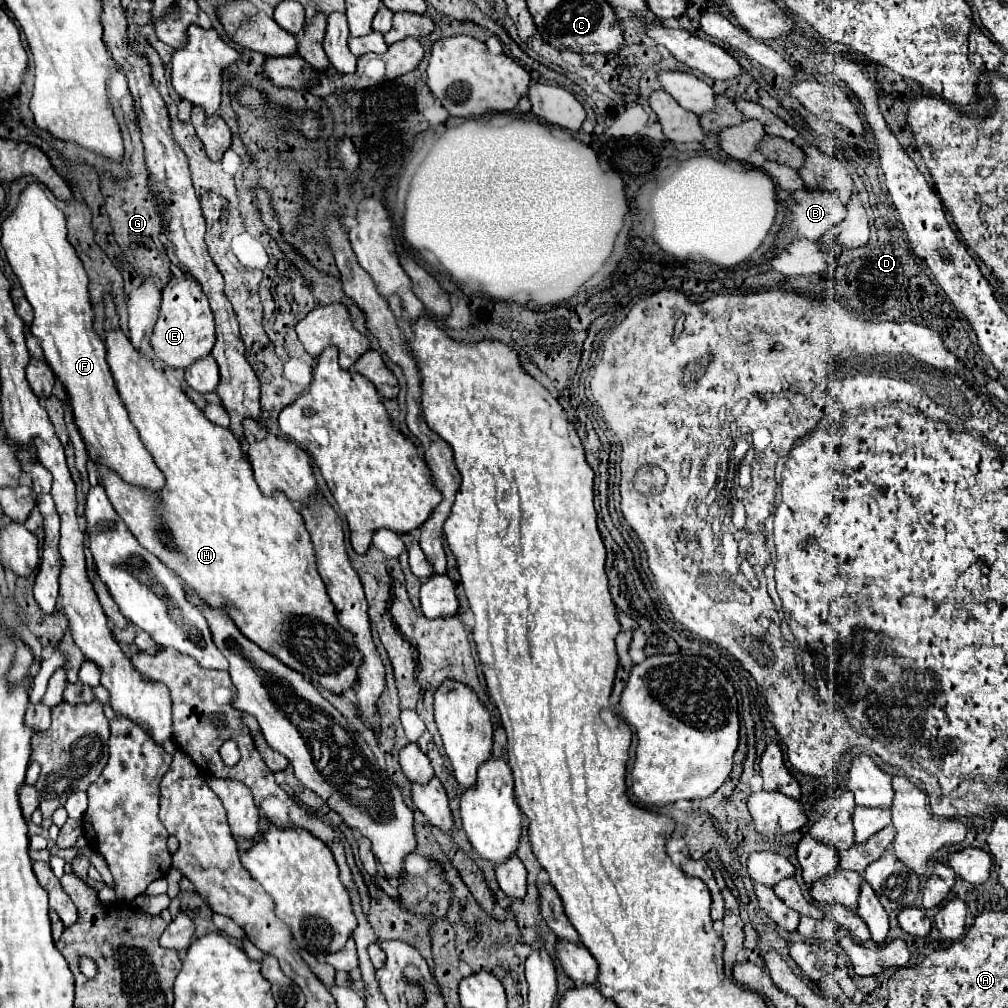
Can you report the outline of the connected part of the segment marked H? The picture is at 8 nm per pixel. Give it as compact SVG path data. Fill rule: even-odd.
M105 296L107 320L105 320L105 346L107 364L115 378L115 386L121 394L129 418L139 432L141 442L151 452L155 464L165 474L165 488L159 496L153 496L141 488L125 484L111 470L97 466L101 474L103 488L113 502L117 514L125 520L129 530L135 534L141 546L153 552L165 566L177 572L199 596L203 596L211 606L221 606L227 602L227 612L235 620L237 628L253 640L265 652L277 656L289 668L311 678L311 682L321 684L333 694L343 694L357 684L357 670L361 666L361 652L353 646L353 634L337 622L335 606L325 590L325 584L317 572L315 552L305 530L303 518L281 494L265 498L261 494L249 458L241 452L241 444L231 430L211 424L203 412L185 396L179 386L173 386L163 372L159 372L153 362L143 358L129 338L119 328L119 318L115 314L115 304ZM159 526L169 528L171 540L179 552L169 550L159 538Z

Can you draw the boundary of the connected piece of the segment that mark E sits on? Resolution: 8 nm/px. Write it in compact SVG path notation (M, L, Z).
M183 274L181 278L171 276L167 286L163 288L159 318L151 334L151 346L155 350L155 356L163 360L167 366L187 368L195 360L209 356L213 344L215 344L213 314L201 286L197 286L197 282L189 278L189 274Z

